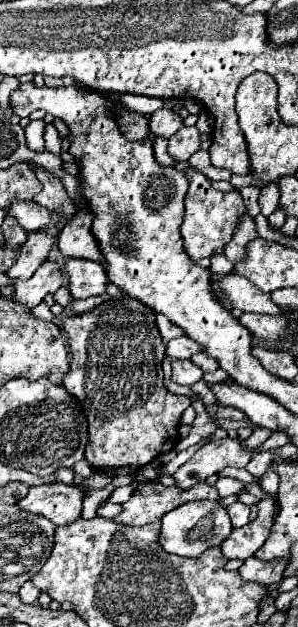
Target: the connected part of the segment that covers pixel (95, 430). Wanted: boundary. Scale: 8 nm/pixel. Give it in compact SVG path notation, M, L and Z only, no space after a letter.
M129 296L113 298L87 314L63 320L63 332L69 340L71 350L71 372L65 376L63 386L71 396L75 396L81 402L81 408L89 424L85 460L95 470L105 472L109 476L117 476L135 474L145 464L169 452L179 440L179 418L183 410L191 404L191 400L187 396L171 394L163 386L161 360L165 354L165 344L155 326L155 312Z

